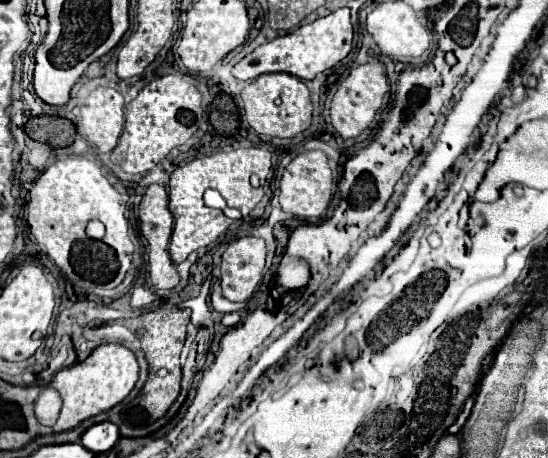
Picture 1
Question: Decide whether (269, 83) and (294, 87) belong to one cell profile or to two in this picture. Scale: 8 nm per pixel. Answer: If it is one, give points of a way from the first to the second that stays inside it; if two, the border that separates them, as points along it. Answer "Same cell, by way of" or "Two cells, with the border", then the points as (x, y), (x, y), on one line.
Same cell, by way of (279, 77)

